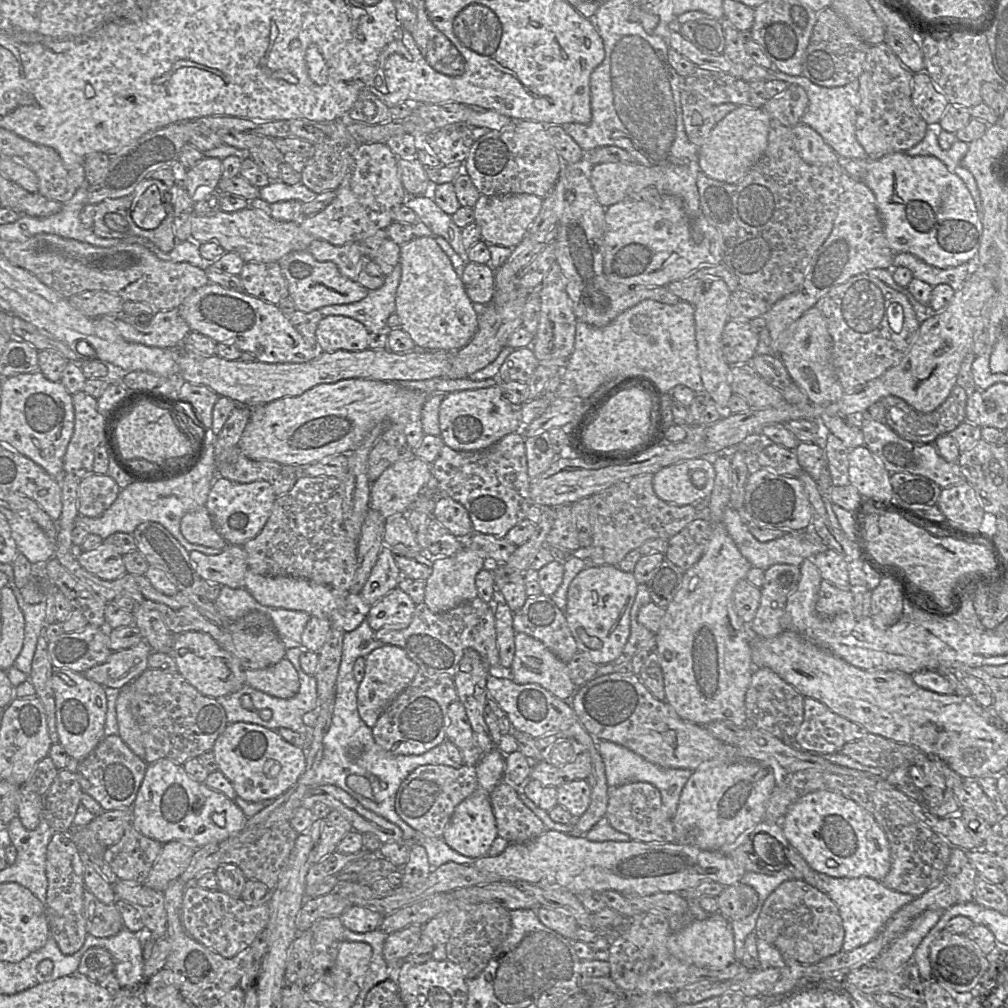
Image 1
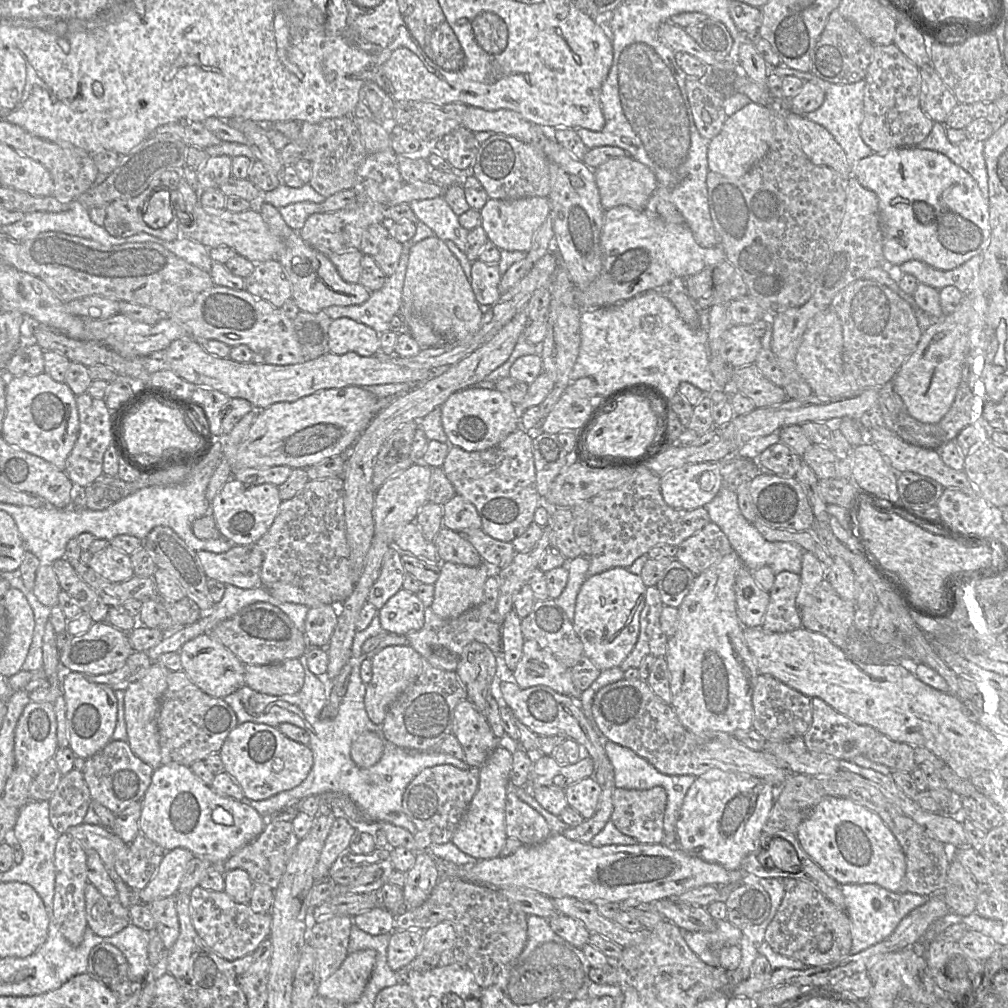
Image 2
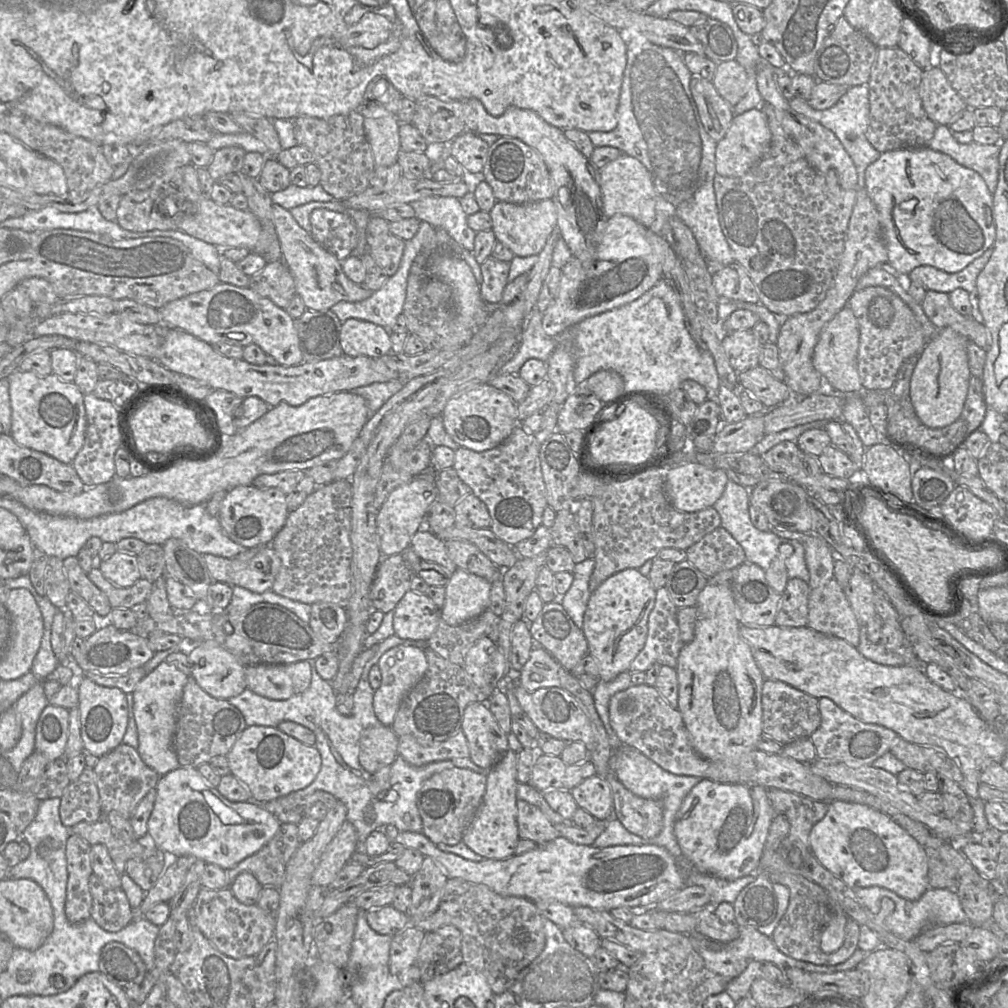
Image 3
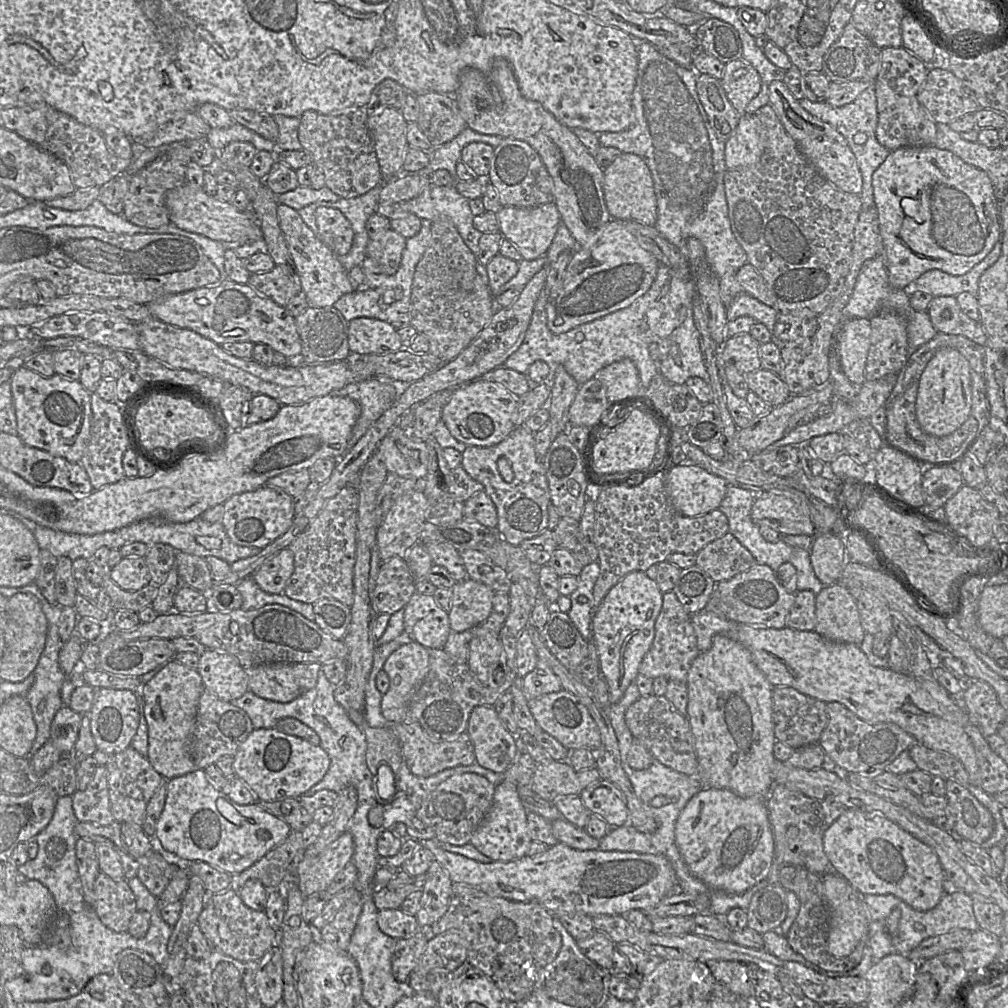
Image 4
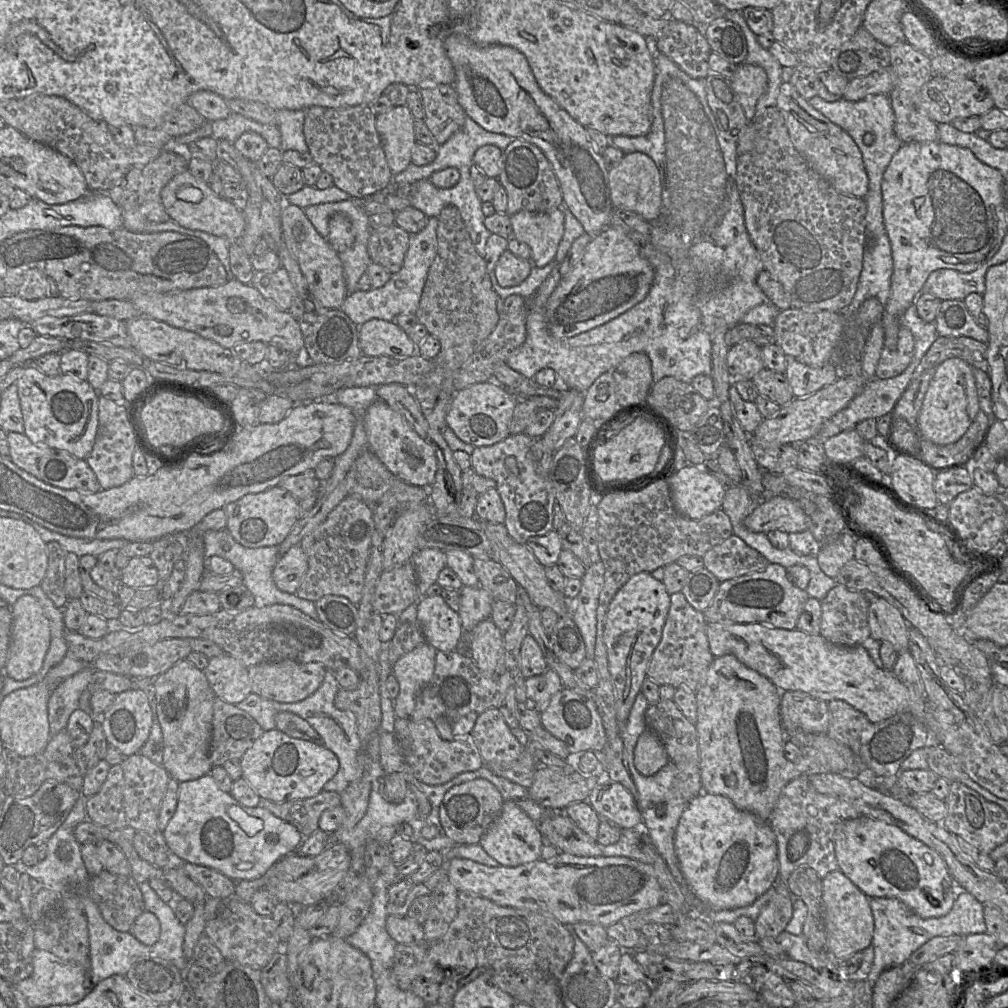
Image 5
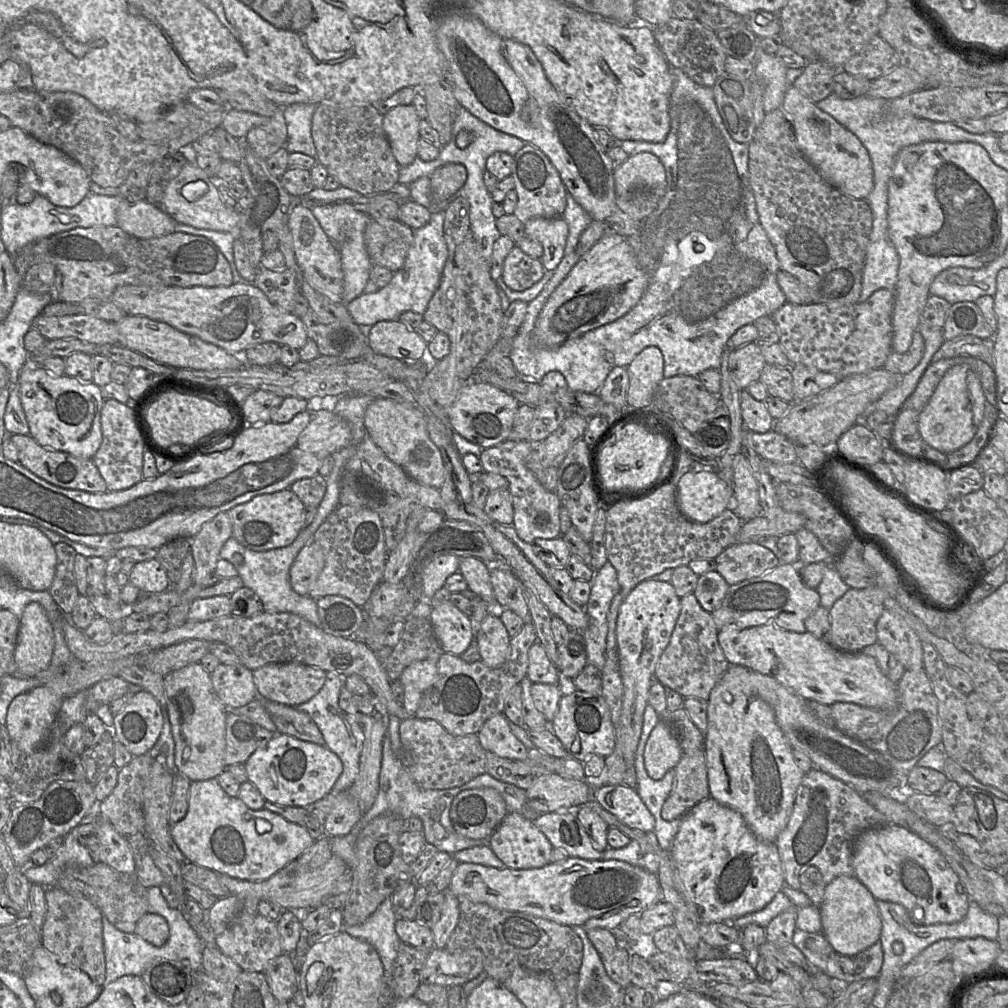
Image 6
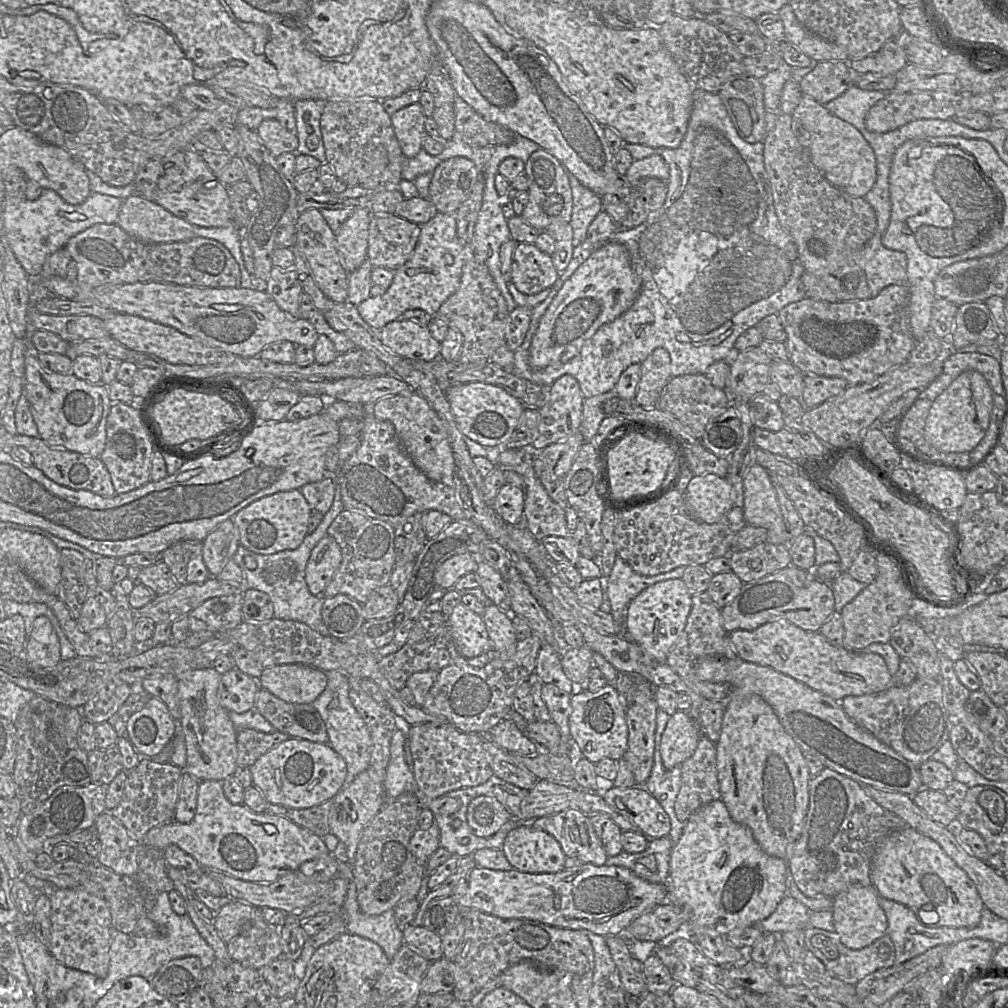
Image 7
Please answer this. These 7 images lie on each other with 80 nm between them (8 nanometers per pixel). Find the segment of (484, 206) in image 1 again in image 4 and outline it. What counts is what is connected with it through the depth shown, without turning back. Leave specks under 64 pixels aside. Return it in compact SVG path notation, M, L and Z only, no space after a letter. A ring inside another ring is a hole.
M554 202L536 207L505 206L496 216L499 232L515 245L525 260L535 260L547 254L561 223Z

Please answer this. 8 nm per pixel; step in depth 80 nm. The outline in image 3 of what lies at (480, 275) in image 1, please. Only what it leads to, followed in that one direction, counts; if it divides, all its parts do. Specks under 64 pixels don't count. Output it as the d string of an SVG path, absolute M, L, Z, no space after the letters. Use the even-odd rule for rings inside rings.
M489 257L480 264L482 281L479 284L482 299L487 304L501 302L501 296L508 283L510 262Z

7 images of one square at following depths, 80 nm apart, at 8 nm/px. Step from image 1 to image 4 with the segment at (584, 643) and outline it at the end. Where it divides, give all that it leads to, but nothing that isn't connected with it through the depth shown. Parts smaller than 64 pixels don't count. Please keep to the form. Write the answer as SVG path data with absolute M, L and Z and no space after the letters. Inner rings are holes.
M632 571L609 590L594 613L592 641L596 647L600 672L608 685L611 704L621 700L639 675L640 664L653 643L655 621L662 604L663 592L656 581L643 571Z

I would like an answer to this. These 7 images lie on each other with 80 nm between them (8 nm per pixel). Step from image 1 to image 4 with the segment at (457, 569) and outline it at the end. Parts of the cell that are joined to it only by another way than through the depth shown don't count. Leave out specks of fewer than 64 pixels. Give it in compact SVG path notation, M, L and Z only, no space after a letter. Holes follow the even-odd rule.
M469 578L457 581L451 592L448 615L452 631L463 632L490 616L495 592L487 585Z

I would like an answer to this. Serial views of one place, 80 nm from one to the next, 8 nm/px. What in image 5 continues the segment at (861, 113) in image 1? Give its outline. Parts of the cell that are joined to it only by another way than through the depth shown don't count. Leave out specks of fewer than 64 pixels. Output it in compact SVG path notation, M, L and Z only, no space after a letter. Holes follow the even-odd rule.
M904 41L889 47L890 67L895 72L895 85L888 94L894 115L895 134L903 143L938 140L938 125L915 106L915 96L933 76L931 58Z

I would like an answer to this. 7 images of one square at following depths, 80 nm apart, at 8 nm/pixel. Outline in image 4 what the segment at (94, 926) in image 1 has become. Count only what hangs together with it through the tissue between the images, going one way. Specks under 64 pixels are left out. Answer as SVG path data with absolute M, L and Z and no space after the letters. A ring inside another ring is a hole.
M101 872L95 879L93 891L94 909L101 922L114 932L128 932L130 921L138 910L135 895L127 879L116 881Z

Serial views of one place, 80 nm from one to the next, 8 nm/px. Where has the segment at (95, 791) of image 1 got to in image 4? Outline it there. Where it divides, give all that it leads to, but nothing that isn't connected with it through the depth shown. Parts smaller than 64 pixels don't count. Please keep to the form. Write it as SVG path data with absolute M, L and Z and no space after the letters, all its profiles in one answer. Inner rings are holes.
M134 748L114 754L105 765L107 770L107 784L110 810L116 822L134 823L142 826L145 819L146 807L157 788L166 780L150 764L148 759L138 753Z

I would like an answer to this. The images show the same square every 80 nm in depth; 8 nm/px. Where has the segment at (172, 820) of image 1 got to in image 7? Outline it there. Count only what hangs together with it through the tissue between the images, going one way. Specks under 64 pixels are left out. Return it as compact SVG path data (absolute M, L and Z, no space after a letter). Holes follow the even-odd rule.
M200 781L197 807L194 818L188 823L168 822L152 828L141 839L147 847L163 851L169 845L176 845L195 858L204 869L215 869L235 878L250 882L272 882L292 871L301 864L321 855L331 853L323 838L297 825L288 818L266 812L257 813L243 804L234 804L225 796L222 781Z

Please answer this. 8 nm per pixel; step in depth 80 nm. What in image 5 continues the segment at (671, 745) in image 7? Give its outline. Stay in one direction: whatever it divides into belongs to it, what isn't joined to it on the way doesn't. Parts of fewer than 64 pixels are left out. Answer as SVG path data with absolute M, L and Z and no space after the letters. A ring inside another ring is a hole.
M650 731L640 735L634 749L634 765L643 776L655 775L670 762L660 740Z

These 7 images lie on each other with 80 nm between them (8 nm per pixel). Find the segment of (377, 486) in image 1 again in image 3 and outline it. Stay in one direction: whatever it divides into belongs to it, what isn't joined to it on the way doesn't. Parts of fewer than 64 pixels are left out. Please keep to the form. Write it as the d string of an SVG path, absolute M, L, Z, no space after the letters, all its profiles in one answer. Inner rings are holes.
M429 471L413 477L389 494L376 517L379 549L383 557L402 554L410 548L412 537L424 526L427 510L436 499L434 475Z

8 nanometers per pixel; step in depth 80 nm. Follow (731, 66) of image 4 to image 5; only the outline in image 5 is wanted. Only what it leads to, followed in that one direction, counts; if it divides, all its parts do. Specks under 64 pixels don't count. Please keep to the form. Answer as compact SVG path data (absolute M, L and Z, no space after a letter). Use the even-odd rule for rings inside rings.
M739 64L732 77L733 90L749 121L756 115L757 103L766 91L767 74L763 68L749 64Z

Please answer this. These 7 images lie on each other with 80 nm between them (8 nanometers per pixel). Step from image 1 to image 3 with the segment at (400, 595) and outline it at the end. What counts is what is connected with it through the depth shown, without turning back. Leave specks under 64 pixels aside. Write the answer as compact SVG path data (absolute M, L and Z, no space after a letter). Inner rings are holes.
M409 590L393 610L394 635L427 642L443 621L440 609L426 594Z

